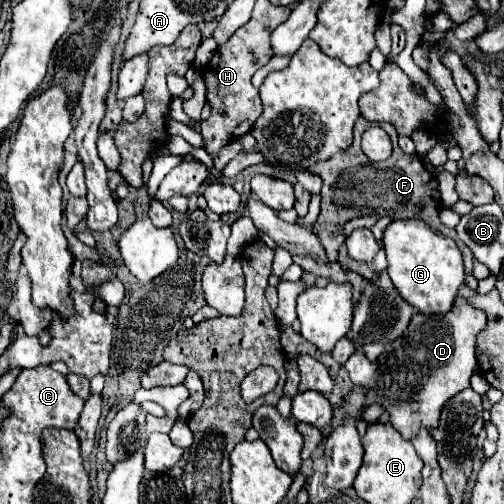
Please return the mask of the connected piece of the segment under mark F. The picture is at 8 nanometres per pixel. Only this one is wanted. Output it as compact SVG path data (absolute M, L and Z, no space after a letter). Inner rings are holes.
M362 116L356 120L356 126L354 126L354 142L348 150L342 150L340 154L332 156L330 160L326 162L316 162L314 166L310 166L312 172L320 174L322 180L324 180L324 186L322 186L322 206L320 206L320 216L318 220L312 224L312 232L320 238L326 254L328 254L328 260L330 262L336 262L338 258L338 248L340 244L346 240L344 236L344 224L348 220L352 220L354 216L358 216L362 210L362 206L366 206L366 214L370 212L376 212L380 216L394 216L394 210L398 208L398 218L414 218L416 216L416 206L420 208L420 216L424 216L424 222L436 230L436 232L442 232L442 234L452 234L448 228L442 226L440 218L438 218L438 208L442 206L440 204L440 196L438 196L438 180L426 170L424 162L420 156L408 156L400 150L398 146L398 134L394 130L392 124L388 122L380 122L378 126L384 128L388 132L388 136L392 138L392 144L394 144L394 152L388 160L384 162L370 162L366 158L366 154L362 152L360 148L360 140L362 140L362 134L364 130L372 126L368 120L364 120ZM356 188L366 188L366 198L364 194L358 198L356 194Z

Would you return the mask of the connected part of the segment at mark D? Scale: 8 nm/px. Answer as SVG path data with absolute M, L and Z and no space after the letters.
M458 298L448 314L414 314L404 340L398 338L392 342L378 362L372 364L364 354L354 352L344 368L354 384L368 388L368 402L382 404L390 412L390 424L410 440L420 424L426 428L436 426L444 402L470 386L468 380L476 372L476 338L484 326L484 310Z

